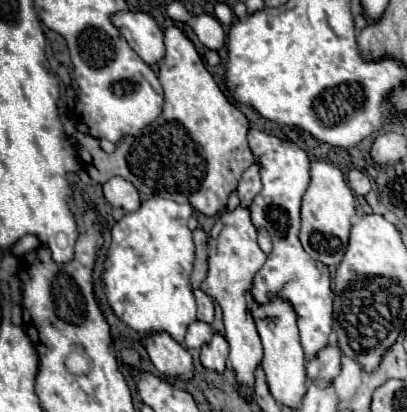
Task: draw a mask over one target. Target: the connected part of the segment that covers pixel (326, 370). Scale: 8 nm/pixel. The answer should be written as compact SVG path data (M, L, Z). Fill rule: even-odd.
M329 343L329 347L325 347L325 351L321 351L321 355L313 359L313 363L307 363L307 377L313 383L329 385L339 375L339 367L341 367L341 351L335 343Z

